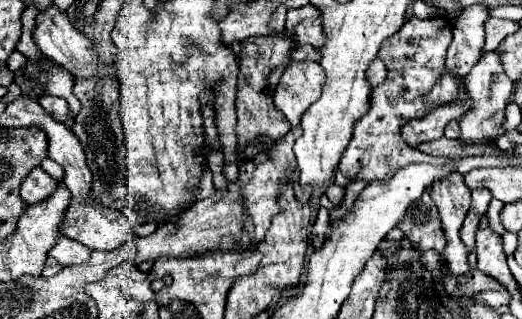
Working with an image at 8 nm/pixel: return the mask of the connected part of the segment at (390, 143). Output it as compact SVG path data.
M411 17L399 33L391 35L379 49L379 59L387 65L387 79L373 91L371 109L369 113L355 125L353 139L345 149L339 169L351 181L389 181L397 169L409 163L433 163L443 165L443 157L431 157L411 147L403 145L403 137L399 133L401 125L411 119L423 117L431 107L425 105L423 97L431 91L431 85L447 71L445 69L445 55L447 45L451 43L451 19L417 19Z

